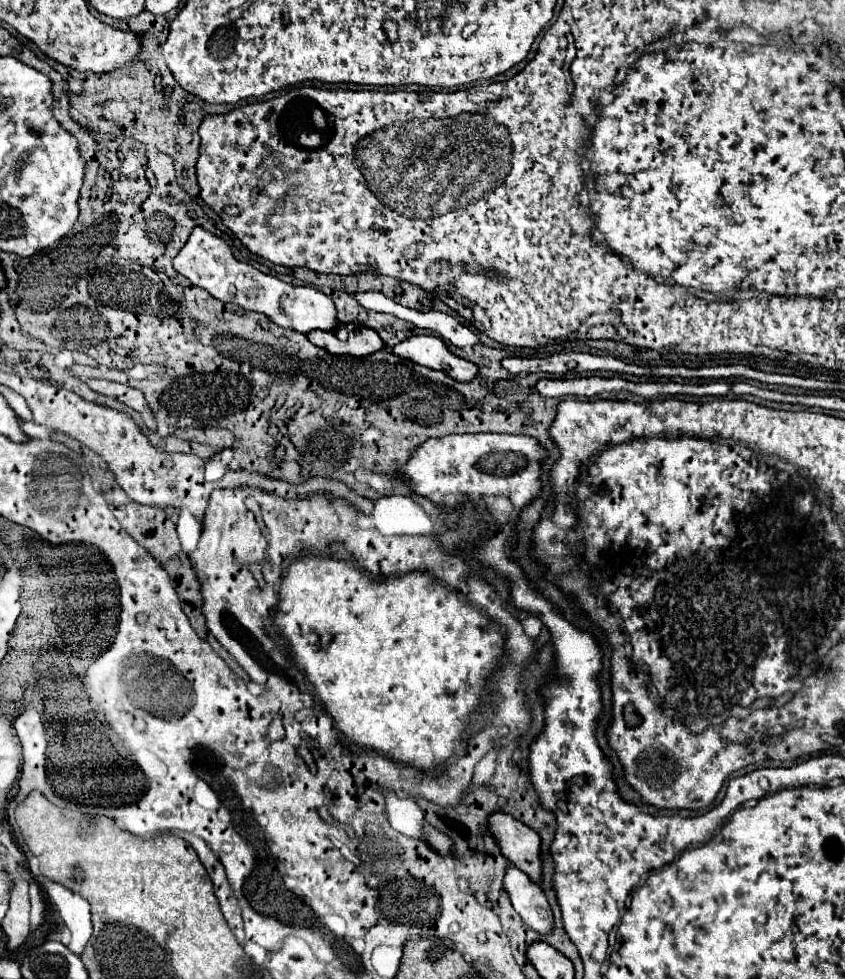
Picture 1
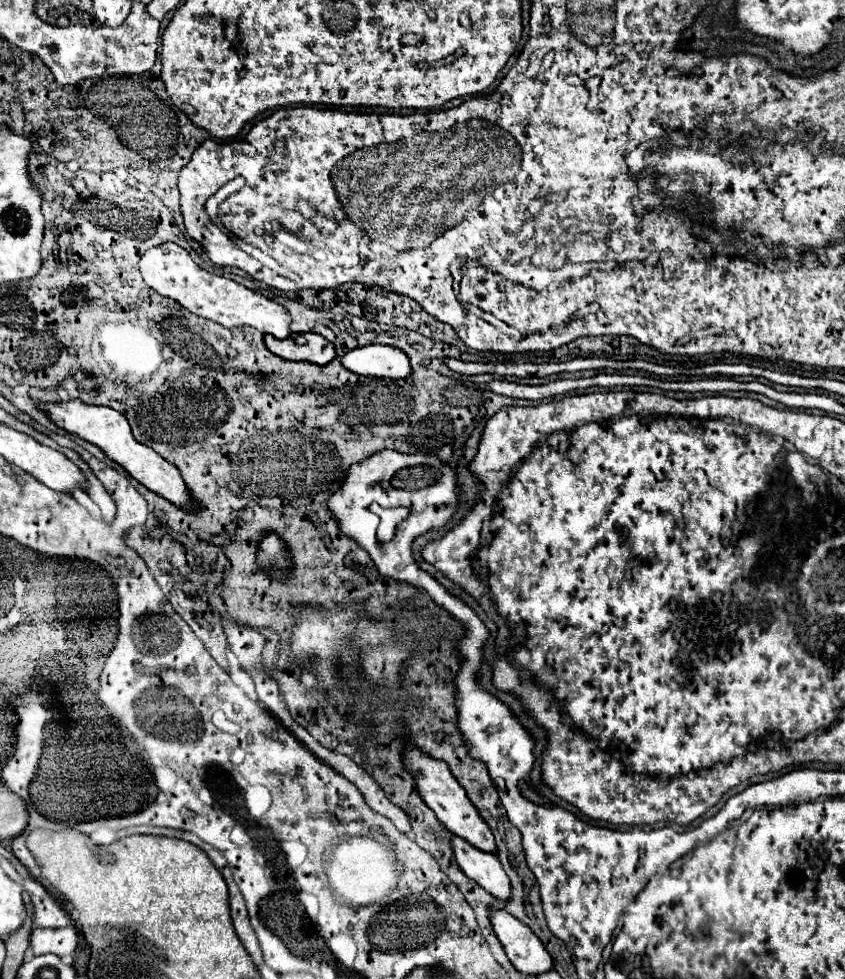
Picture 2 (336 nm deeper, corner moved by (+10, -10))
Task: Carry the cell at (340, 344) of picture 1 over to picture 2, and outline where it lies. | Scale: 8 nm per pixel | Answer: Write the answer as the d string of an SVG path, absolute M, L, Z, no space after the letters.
M292 333L288 339L272 339L272 335L264 335L264 345L274 355L290 361L324 365L336 357L334 345L316 333Z

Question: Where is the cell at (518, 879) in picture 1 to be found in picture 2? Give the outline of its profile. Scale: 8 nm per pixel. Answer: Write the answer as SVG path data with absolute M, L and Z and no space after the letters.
M450 835L450 843L460 871L484 887L490 895L506 901L510 895L510 879L500 867L496 855L480 851L458 835Z

